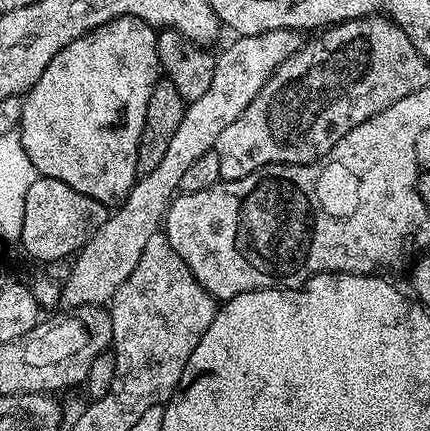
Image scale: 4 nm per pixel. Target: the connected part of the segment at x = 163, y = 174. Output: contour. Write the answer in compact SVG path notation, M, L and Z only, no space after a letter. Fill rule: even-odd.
M276 29L266 33L256 33L246 37L238 36L222 53L216 54L215 76L211 79L211 87L199 95L199 99L188 102L185 106L183 123L175 130L167 152L159 162L155 171L138 176L133 182L131 191L110 212L109 218L91 235L80 253L72 258L73 266L69 274L63 277L60 304L72 311L84 305L100 305L112 302L119 287L135 271L135 263L139 263L139 255L143 255L143 247L147 247L147 239L158 236L165 220L165 212L169 203L179 193L179 179L183 179L187 167L199 159L199 155L207 155L207 151L215 148L219 135L231 127L247 107L251 107L251 99L263 91L267 79L287 59L291 59L301 50L303 37L296 29Z

